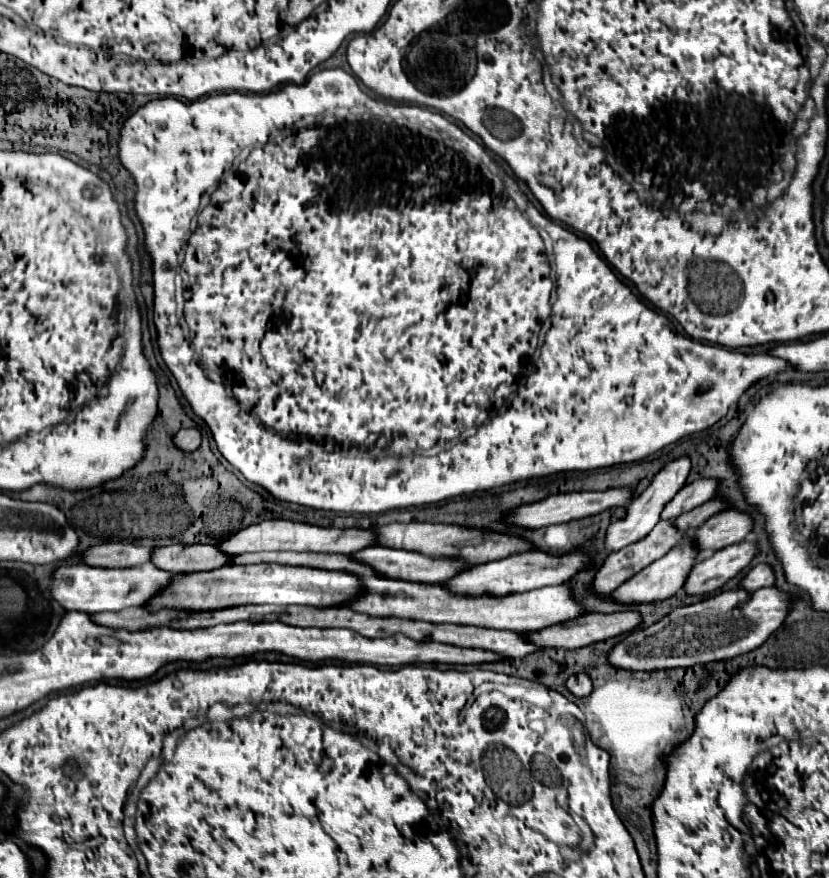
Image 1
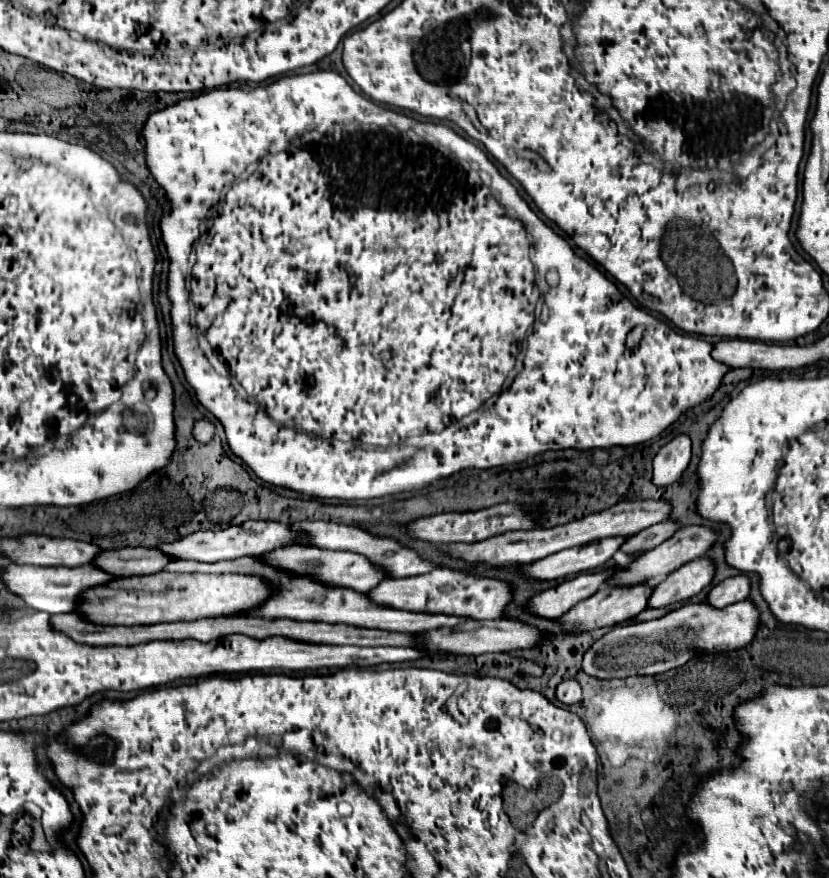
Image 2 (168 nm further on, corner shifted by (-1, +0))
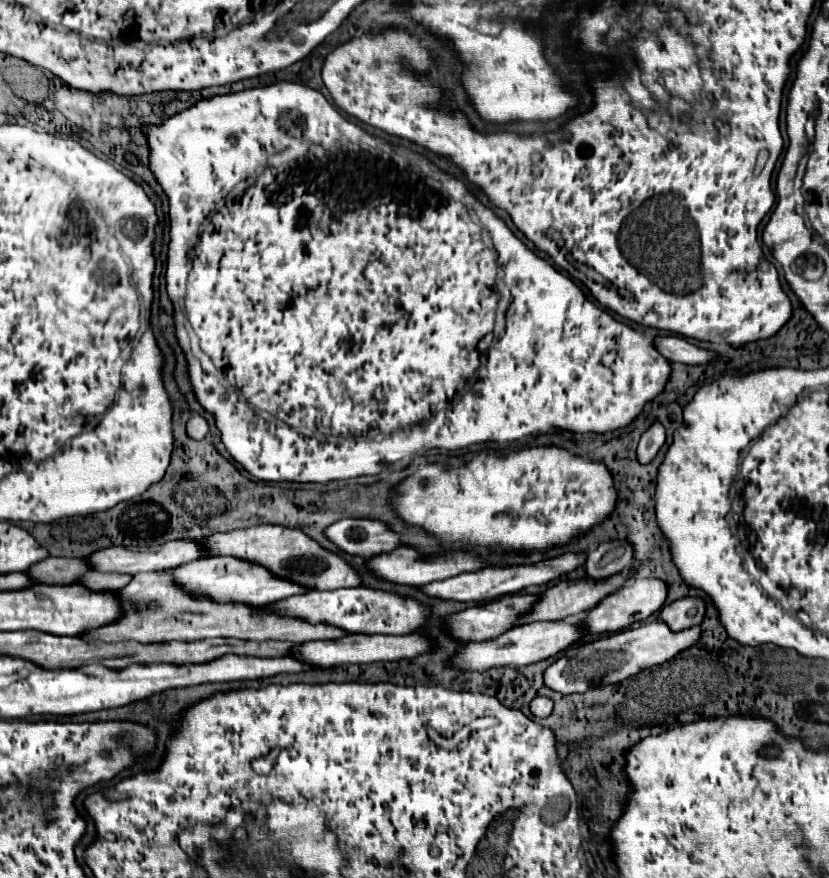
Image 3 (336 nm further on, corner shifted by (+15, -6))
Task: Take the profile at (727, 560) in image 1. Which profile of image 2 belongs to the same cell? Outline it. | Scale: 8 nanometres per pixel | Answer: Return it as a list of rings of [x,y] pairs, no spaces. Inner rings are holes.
[[[710,557],[694,559],[674,573],[670,573],[660,585],[656,585],[648,607],[664,607],[670,603],[682,603],[690,597],[698,595],[702,589],[706,589],[716,575],[716,565]]]

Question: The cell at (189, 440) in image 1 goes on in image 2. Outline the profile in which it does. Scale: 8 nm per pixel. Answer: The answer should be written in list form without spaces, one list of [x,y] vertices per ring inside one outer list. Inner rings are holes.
[[[206,419],[196,421],[192,433],[194,433],[194,439],[196,439],[196,441],[200,441],[200,443],[208,443],[208,441],[214,437],[214,425],[212,425],[210,421],[206,421]]]

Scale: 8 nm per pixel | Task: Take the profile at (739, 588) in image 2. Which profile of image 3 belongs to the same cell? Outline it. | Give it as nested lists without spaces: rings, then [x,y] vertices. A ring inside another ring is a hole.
[[[684,597],[670,605],[664,605],[658,613],[658,619],[664,621],[674,631],[690,629],[692,625],[698,625],[704,617],[704,603],[696,597]]]

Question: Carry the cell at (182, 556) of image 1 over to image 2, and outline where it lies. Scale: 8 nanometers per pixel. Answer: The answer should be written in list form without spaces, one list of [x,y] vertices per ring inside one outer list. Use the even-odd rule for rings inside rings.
[[[124,547],[116,551],[104,551],[96,557],[98,567],[116,575],[116,577],[132,577],[132,575],[150,575],[164,571],[164,567],[174,561],[164,551],[152,547]]]

